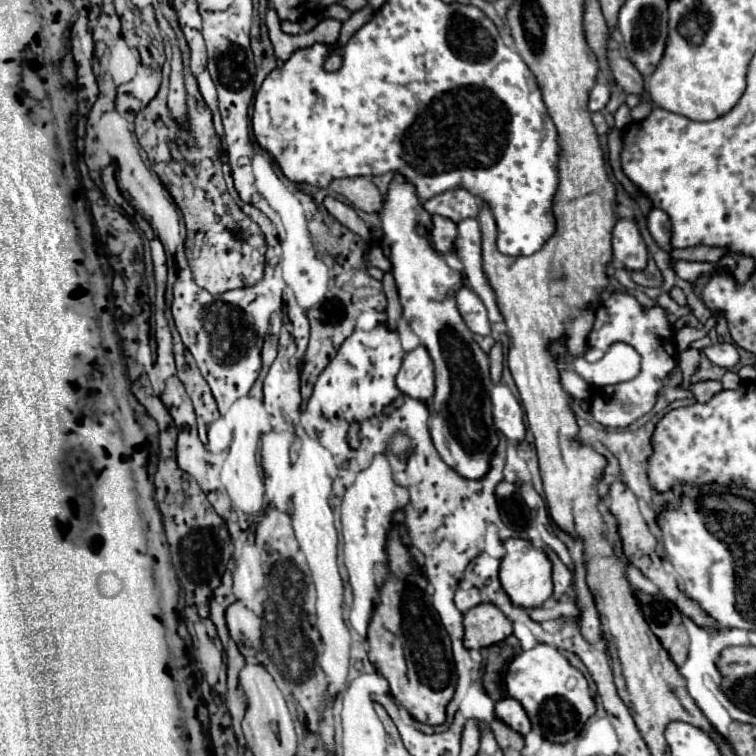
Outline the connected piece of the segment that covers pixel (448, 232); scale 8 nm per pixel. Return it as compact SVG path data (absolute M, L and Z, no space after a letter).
M431 215L431 223L431 229L425 231L421 227L421 231L431 239L435 249L439 249L441 253L451 253L451 241L455 241L455 223L441 215Z

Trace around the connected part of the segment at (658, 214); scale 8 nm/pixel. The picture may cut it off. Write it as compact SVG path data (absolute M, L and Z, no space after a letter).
M651 209L649 217L647 217L647 227L649 227L649 233L655 239L655 243L665 253L671 253L673 245L671 245L671 221L669 221L669 215L663 213L661 209Z

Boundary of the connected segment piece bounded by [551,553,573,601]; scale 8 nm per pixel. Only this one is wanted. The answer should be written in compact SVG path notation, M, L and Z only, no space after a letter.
M551 553L551 561L553 561L553 583L555 583L553 599L559 601L567 593L567 589L571 587L573 573L559 561L559 557L555 557L555 553Z

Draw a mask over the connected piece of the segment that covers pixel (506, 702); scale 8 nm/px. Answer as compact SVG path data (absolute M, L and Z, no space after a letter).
M513 697L501 699L495 707L495 715L501 721L505 721L507 725L511 725L511 729L515 729L521 735L527 735L531 731L531 721L529 721L523 705L519 701L515 701Z

